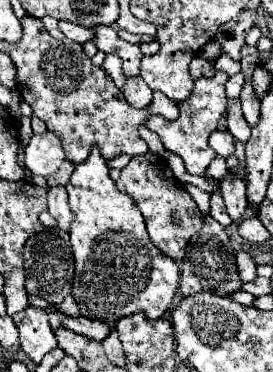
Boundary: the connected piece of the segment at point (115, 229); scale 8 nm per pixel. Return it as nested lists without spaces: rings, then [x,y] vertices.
[[[97,145],[91,147],[83,163],[75,165],[65,189],[75,215],[69,237],[77,265],[73,297],[79,303],[81,315],[103,323],[115,323],[137,311],[145,311],[147,319],[163,317],[171,309],[177,291],[179,267],[149,241],[135,199],[117,189]]]

